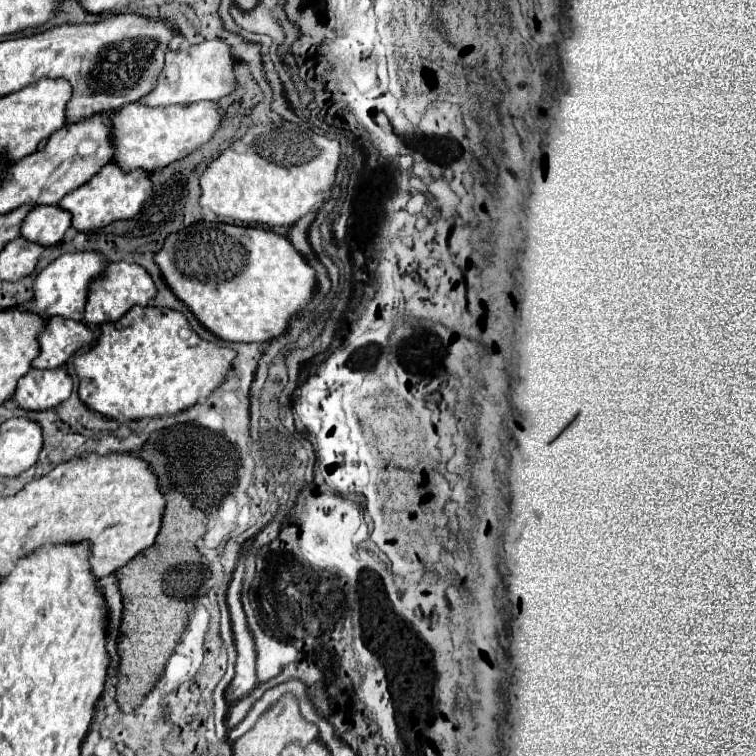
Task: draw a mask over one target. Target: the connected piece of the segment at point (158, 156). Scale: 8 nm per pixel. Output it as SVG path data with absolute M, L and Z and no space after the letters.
M199 101L199 103L191 103L191 105L171 105L171 107L149 107L149 105L139 105L139 103L129 103L123 105L119 109L119 113L113 115L113 141L117 147L115 153L115 163L119 163L125 171L129 169L145 169L145 171L155 171L161 167L167 167L183 157L187 157L189 153L193 153L195 149L199 149L201 145L205 145L223 125L223 113L219 103L215 101Z

